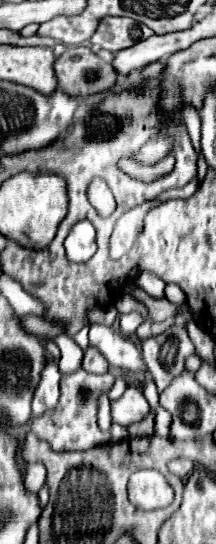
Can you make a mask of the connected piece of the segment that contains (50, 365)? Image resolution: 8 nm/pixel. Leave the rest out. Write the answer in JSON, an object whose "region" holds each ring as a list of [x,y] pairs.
{"region":[[[48,356],[46,364],[44,364],[44,370],[42,370],[42,378],[38,382],[38,388],[36,388],[34,400],[32,400],[32,412],[34,412],[34,416],[40,416],[42,412],[46,412],[46,410],[50,410],[50,408],[56,406],[58,396],[60,396],[58,382],[60,382],[58,364]]]}

